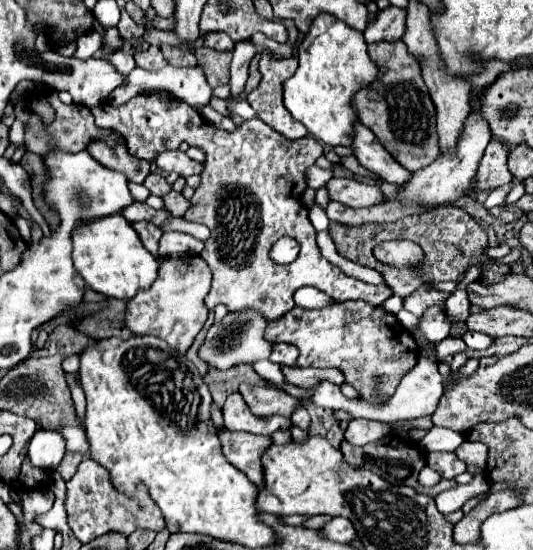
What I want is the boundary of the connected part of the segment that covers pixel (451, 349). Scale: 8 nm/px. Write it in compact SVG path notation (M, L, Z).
M446 338L438 344L438 358L446 358L446 356L458 354L458 352L468 352L468 356L474 356L474 350L466 348L462 338Z

